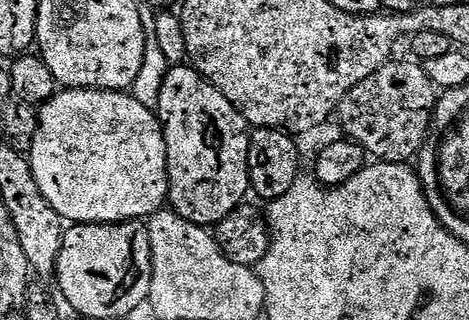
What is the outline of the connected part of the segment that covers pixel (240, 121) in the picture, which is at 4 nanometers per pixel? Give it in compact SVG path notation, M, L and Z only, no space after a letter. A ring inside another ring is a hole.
M172 65L167 72L164 80L159 100L154 109L156 118L161 124L162 136L166 142L167 154L167 175L168 175L168 201L172 211L179 218L185 219L197 226L208 227L218 224L218 222L227 218L233 210L242 205L250 195L250 176L249 176L249 152L248 146L239 144L238 149L233 150L233 156L237 156L239 160L235 160L235 170L231 174L231 170L227 168L227 156L231 154L231 150L227 150L227 140L231 140L231 126L235 126L237 130L233 130L233 134L243 136L239 142L249 142L249 123L238 108L233 105L227 96L210 81L199 73L198 69L192 68L190 65L184 66ZM219 152L219 156L211 156Z

